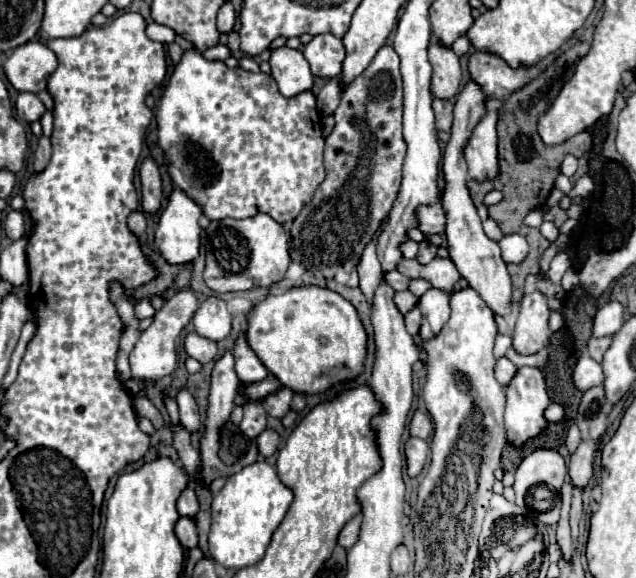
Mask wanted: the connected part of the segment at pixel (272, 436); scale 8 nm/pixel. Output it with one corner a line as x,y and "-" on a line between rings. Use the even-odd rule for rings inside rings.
265,430
257,436
257,446
259,446
259,456
261,458
269,458
275,454
275,450
279,448
279,434
275,430

